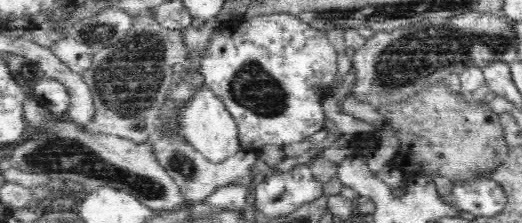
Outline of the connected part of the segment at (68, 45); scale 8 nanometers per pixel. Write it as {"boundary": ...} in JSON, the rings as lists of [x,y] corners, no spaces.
{"boundary":[[[67,36],[50,45],[50,50],[74,73],[82,74],[92,67],[96,49],[86,42],[79,42]]]}

